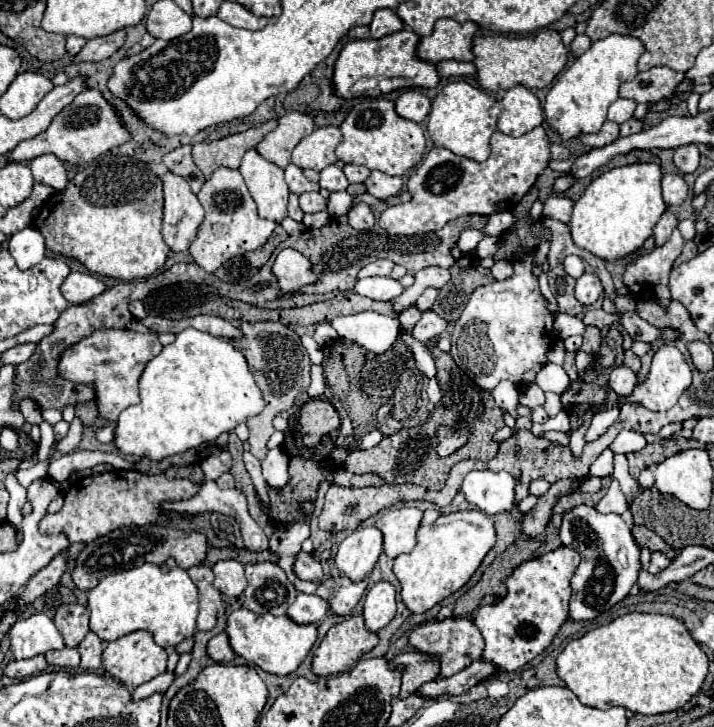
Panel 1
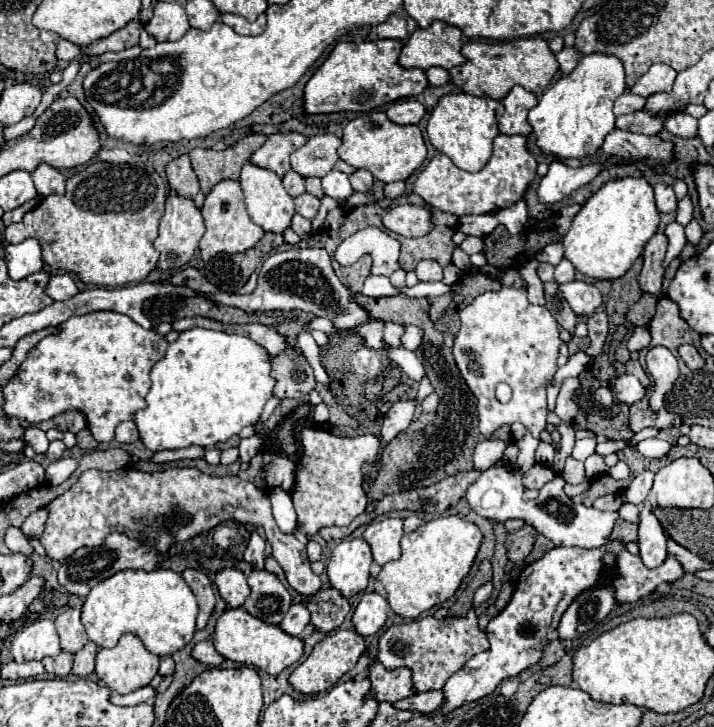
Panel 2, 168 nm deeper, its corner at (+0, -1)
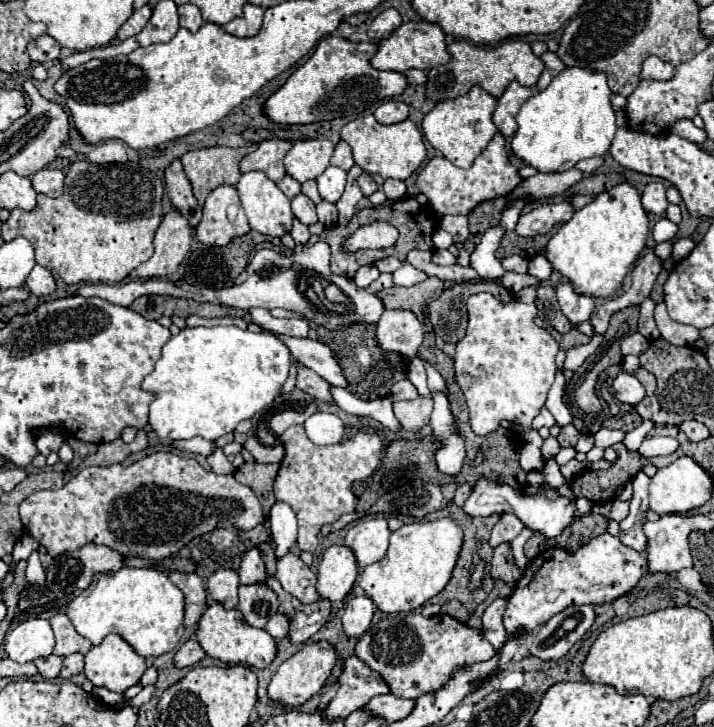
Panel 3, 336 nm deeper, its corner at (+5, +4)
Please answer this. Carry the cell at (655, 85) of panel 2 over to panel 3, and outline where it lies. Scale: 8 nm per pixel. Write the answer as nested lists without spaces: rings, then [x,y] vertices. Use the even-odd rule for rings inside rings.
[[[647,57],[643,63],[643,71],[641,71],[641,79],[659,79],[659,81],[667,81],[673,77],[673,65],[661,61],[659,57]]]

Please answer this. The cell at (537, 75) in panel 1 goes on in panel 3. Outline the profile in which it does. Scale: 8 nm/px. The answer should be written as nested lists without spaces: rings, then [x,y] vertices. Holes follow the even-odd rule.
[[[455,41],[447,45],[447,53],[451,55],[451,61],[447,65],[433,67],[427,73],[425,97],[431,99],[433,103],[461,97],[473,85],[483,87],[493,97],[501,97],[511,81],[519,81],[525,87],[533,87],[543,71],[543,61],[533,55],[529,43],[525,41],[507,41],[495,47],[479,47],[467,41]]]

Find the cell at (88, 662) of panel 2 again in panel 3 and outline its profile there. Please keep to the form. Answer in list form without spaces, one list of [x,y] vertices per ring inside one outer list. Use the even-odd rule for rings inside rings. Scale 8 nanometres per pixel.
[[[73,653],[73,655],[69,655],[69,657],[63,659],[63,667],[61,667],[59,677],[61,679],[71,679],[73,675],[77,675],[81,671],[83,671],[83,655]]]

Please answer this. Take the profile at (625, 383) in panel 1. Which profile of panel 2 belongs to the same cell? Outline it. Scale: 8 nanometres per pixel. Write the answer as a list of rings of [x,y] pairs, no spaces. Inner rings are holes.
[[[622,374],[616,378],[616,384],[614,384],[614,390],[616,390],[616,398],[624,404],[636,404],[644,398],[644,386],[640,384],[640,380],[632,374]]]

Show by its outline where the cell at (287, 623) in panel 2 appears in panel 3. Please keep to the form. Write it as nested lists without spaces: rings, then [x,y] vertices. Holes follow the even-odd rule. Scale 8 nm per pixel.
[[[277,613],[277,615],[273,615],[273,617],[267,621],[267,625],[265,625],[263,629],[265,629],[275,641],[281,641],[281,639],[287,637],[287,617],[281,615],[281,613]]]

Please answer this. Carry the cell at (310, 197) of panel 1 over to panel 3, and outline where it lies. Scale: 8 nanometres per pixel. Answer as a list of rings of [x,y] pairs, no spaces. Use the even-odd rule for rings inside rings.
[[[297,195],[295,199],[291,199],[291,207],[295,217],[303,223],[303,225],[313,225],[317,223],[317,213],[315,213],[315,203],[311,203],[311,199],[307,199],[307,195]]]

